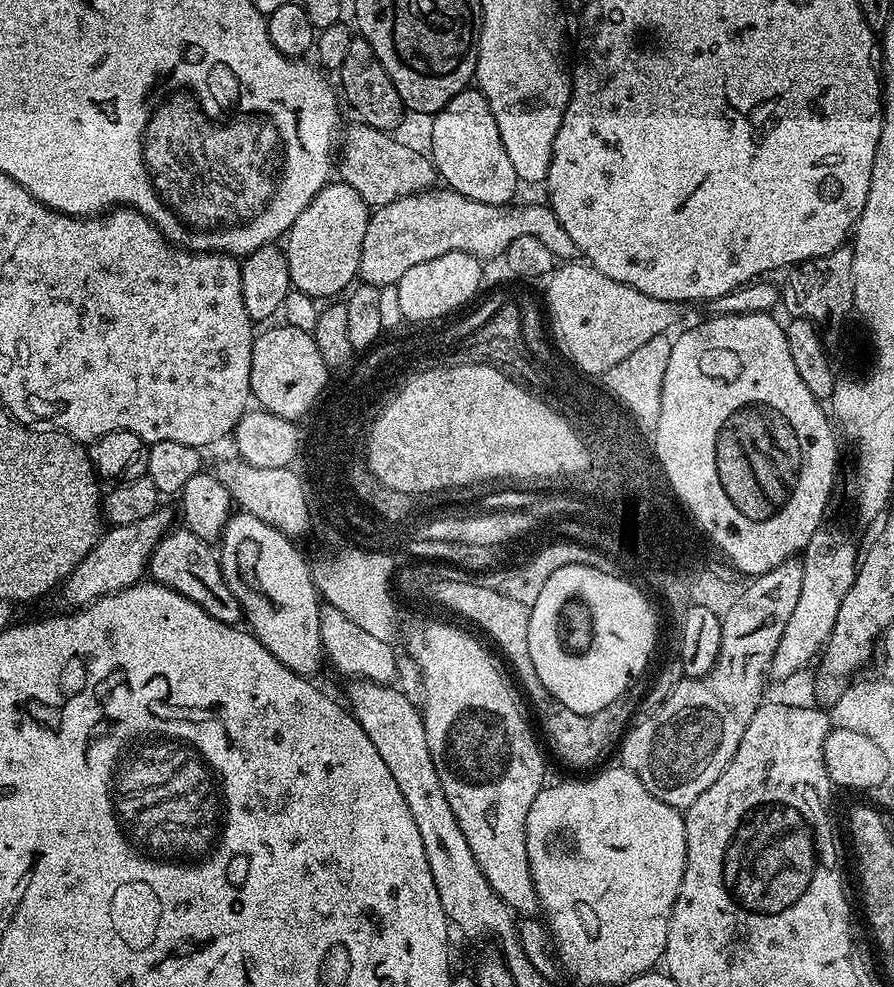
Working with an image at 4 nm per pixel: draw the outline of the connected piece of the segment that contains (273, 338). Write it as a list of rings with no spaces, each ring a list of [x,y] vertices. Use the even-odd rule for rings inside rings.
[[[280,322],[277,328],[268,328],[257,335],[252,342],[252,361],[250,362],[251,399],[256,400],[263,411],[272,416],[296,416],[304,412],[312,397],[320,390],[320,385],[330,384],[330,370],[318,354],[311,331],[307,327],[295,328]]]

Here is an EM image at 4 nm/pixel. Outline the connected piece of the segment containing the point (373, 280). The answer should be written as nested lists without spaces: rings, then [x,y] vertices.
[[[436,186],[426,192],[415,192],[406,198],[398,198],[398,202],[390,202],[386,206],[375,209],[369,215],[366,238],[362,238],[358,276],[366,284],[394,286],[400,281],[402,274],[406,274],[406,270],[410,270],[410,266],[430,262],[430,258],[438,258],[442,254],[465,252],[477,258],[503,257],[507,247],[522,235],[536,236],[557,261],[572,262],[580,256],[574,238],[570,238],[570,234],[566,234],[566,226],[562,226],[562,222],[558,222],[558,218],[552,213],[548,204],[522,204],[519,202],[512,202],[507,206],[483,204],[474,202],[470,198],[452,191],[447,186]]]

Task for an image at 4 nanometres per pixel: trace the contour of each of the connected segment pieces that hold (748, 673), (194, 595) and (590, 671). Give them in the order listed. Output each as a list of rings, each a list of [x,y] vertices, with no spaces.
[[[793,558],[782,562],[766,574],[755,577],[752,584],[732,605],[728,613],[723,613],[720,621],[722,642],[720,653],[714,666],[699,678],[685,678],[674,686],[674,690],[664,699],[664,703],[651,713],[649,720],[633,723],[629,727],[618,748],[623,767],[630,771],[666,806],[687,810],[715,780],[722,770],[734,758],[734,750],[738,750],[738,742],[742,742],[742,734],[746,734],[746,726],[750,726],[750,718],[760,708],[764,696],[764,675],[770,672],[778,644],[782,642],[782,634],[786,624],[790,622],[790,614],[794,614],[794,606],[798,606],[798,594],[802,594],[803,563]]]
[[[177,527],[160,539],[158,546],[148,559],[146,572],[157,584],[166,586],[170,590],[190,598],[190,602],[202,606],[202,610],[206,610],[206,614],[218,618],[218,622],[234,625],[241,623],[240,602],[234,594],[234,590],[230,590],[230,586],[222,574],[213,545],[207,540],[198,538],[198,534],[194,534],[188,528]]]
[[[566,562],[535,589],[538,603],[530,614],[530,659],[542,686],[579,716],[592,716],[621,699],[652,660],[656,612],[640,588],[592,564]]]

